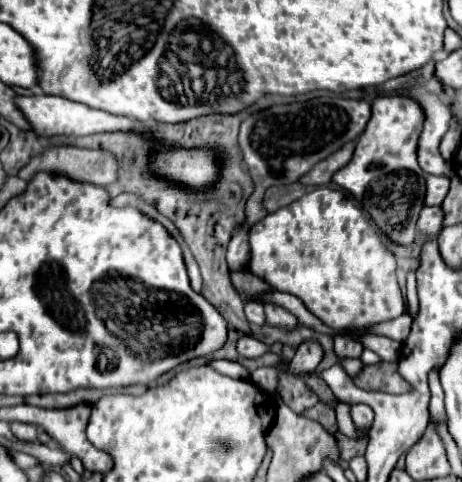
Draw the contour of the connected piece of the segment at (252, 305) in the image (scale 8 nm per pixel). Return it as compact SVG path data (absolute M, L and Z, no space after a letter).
M246 302L246 304L244 304L244 312L246 312L246 318L248 318L252 324L259 326L266 324L264 310L260 308L258 302Z

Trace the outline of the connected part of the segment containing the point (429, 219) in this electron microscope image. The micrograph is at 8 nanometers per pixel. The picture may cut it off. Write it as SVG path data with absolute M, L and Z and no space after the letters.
M424 206L416 226L424 236L436 238L438 232L442 230L442 208L440 206Z

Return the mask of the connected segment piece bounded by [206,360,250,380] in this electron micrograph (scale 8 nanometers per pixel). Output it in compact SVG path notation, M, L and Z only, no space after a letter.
M208 360L206 366L212 366L216 372L232 376L232 378L244 378L246 380L250 376L250 372L246 368L242 368L236 362L230 362L230 360Z

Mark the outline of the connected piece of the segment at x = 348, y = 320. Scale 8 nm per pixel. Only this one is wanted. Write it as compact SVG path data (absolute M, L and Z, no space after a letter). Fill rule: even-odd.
M320 188L268 214L262 222L250 228L248 244L248 270L274 290L298 296L304 306L330 328L370 328L374 324L398 318L404 312L404 296L396 282L394 254L368 224L362 210L356 208L340 190Z

